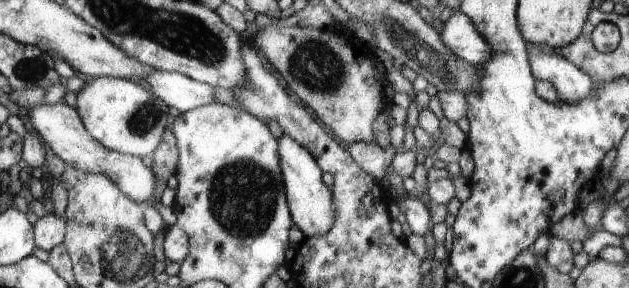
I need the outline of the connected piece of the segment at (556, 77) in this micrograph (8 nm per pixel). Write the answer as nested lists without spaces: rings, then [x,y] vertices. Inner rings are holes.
[[[528,43],[527,54],[536,81],[553,84],[564,101],[584,100],[594,93],[597,83],[550,47]]]

